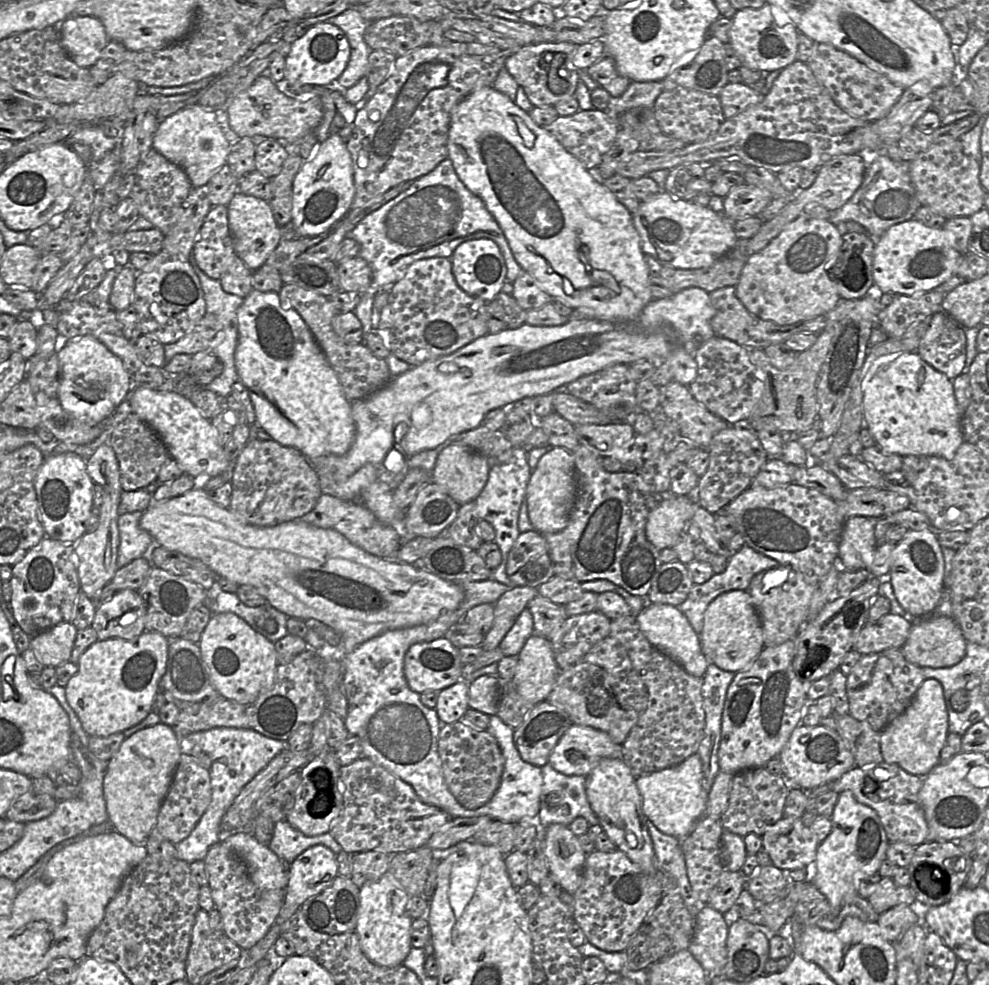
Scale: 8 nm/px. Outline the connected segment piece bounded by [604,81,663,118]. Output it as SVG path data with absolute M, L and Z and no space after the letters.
M662 81L631 82L621 96L611 97L604 111L612 117L617 118L622 113L632 108L653 108L657 97L662 91Z

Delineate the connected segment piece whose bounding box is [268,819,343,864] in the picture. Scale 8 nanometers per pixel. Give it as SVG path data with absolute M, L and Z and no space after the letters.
M286 819L274 824L273 836L268 847L284 863L291 864L298 855L314 845L324 845L336 855L343 851L330 832L317 836L306 836L293 828Z

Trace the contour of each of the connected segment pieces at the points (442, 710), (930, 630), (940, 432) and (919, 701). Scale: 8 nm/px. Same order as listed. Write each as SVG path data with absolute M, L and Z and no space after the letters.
M463 680L438 692L436 711L442 724L450 724L463 719L468 706L469 685Z
M950 617L929 618L911 626L908 638L901 647L905 660L920 668L946 668L958 664L966 654L966 639L957 624Z
M916 351L883 355L870 365L864 380L863 415L864 426L886 453L941 456L949 460L964 441L962 413L957 405L952 380L925 362Z
M925 679L907 709L880 732L880 748L885 762L897 764L912 775L924 778L940 763L940 753L948 735L948 711L942 684Z

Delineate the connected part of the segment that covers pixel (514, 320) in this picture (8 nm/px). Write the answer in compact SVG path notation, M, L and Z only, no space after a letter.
M500 292L486 303L489 333L498 333L520 327L525 323L526 311L508 294Z

